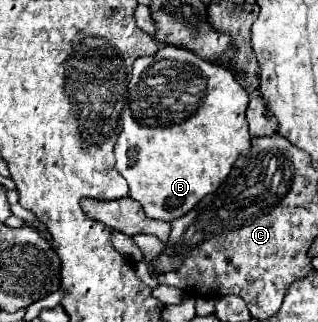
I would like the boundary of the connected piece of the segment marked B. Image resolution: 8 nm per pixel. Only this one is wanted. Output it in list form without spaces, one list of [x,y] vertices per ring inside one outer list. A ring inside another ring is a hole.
[[[167,45],[151,57],[139,57],[133,63],[129,101],[121,113],[123,129],[115,143],[117,171],[129,183],[129,197],[141,203],[151,219],[173,221],[191,211],[205,195],[215,193],[231,173],[235,161],[251,151],[245,121],[247,103],[249,95],[229,69],[205,61],[187,49]]]

